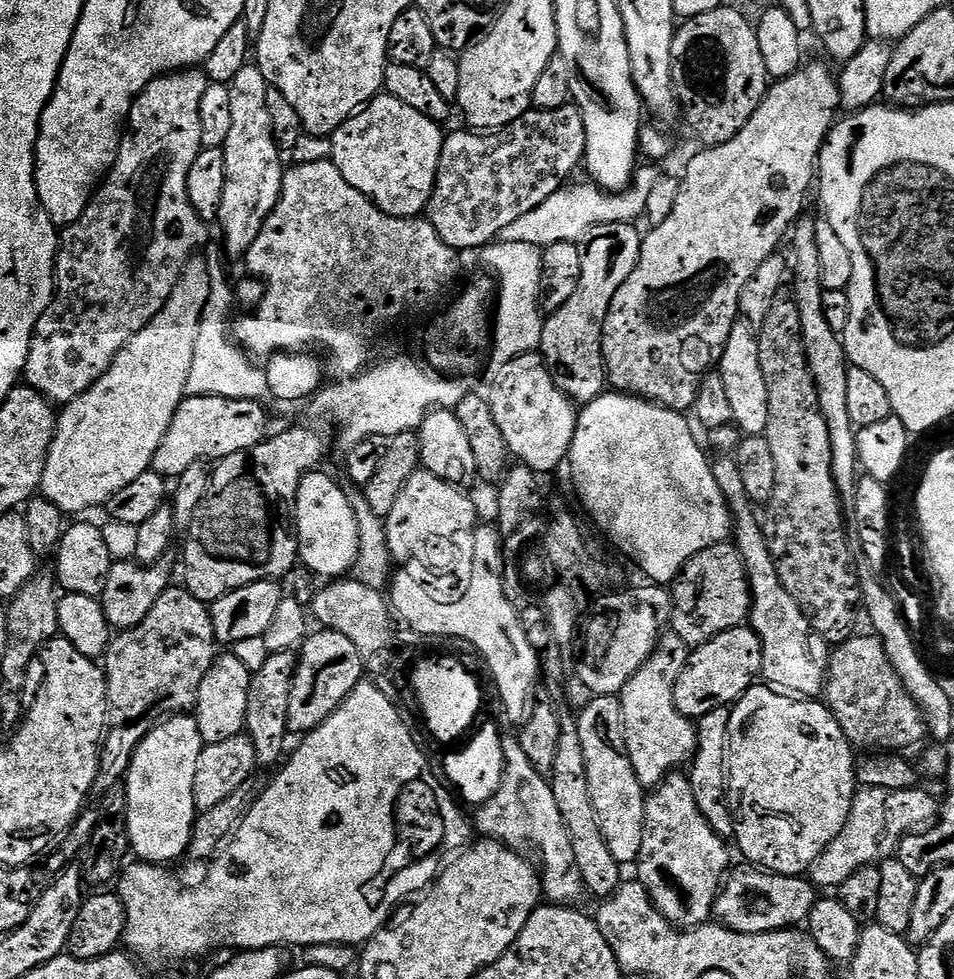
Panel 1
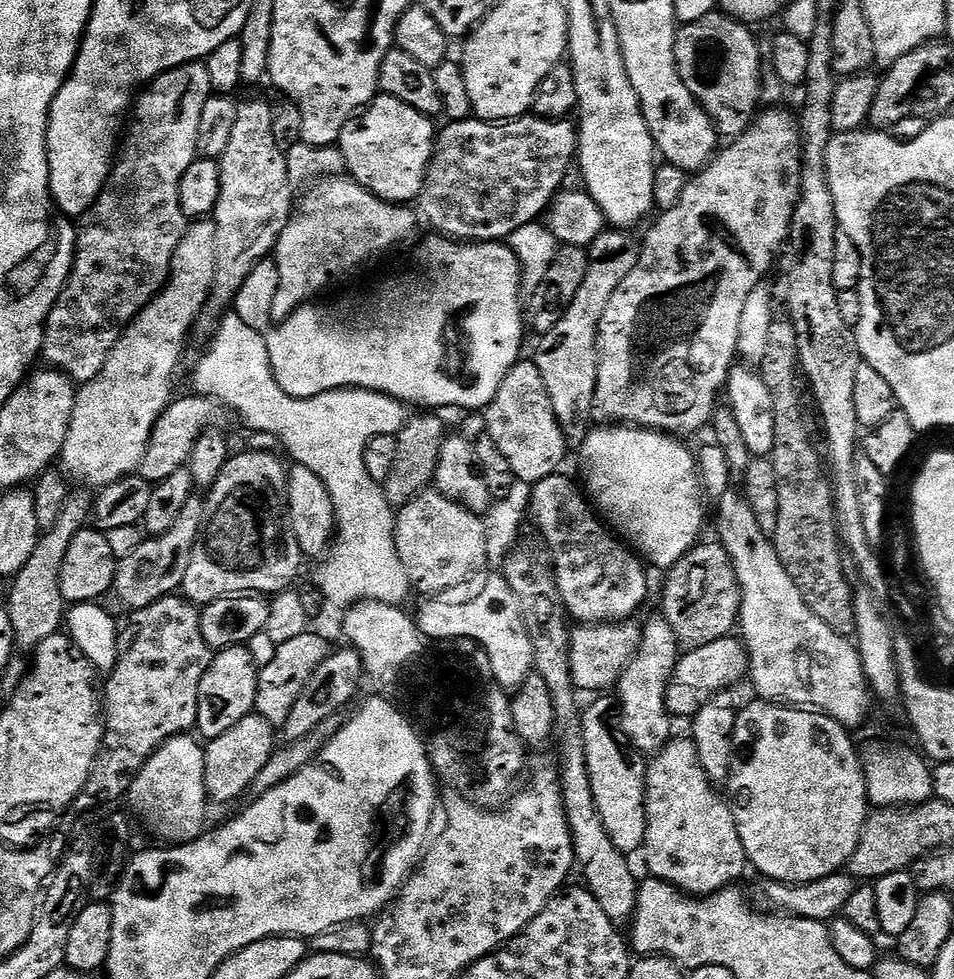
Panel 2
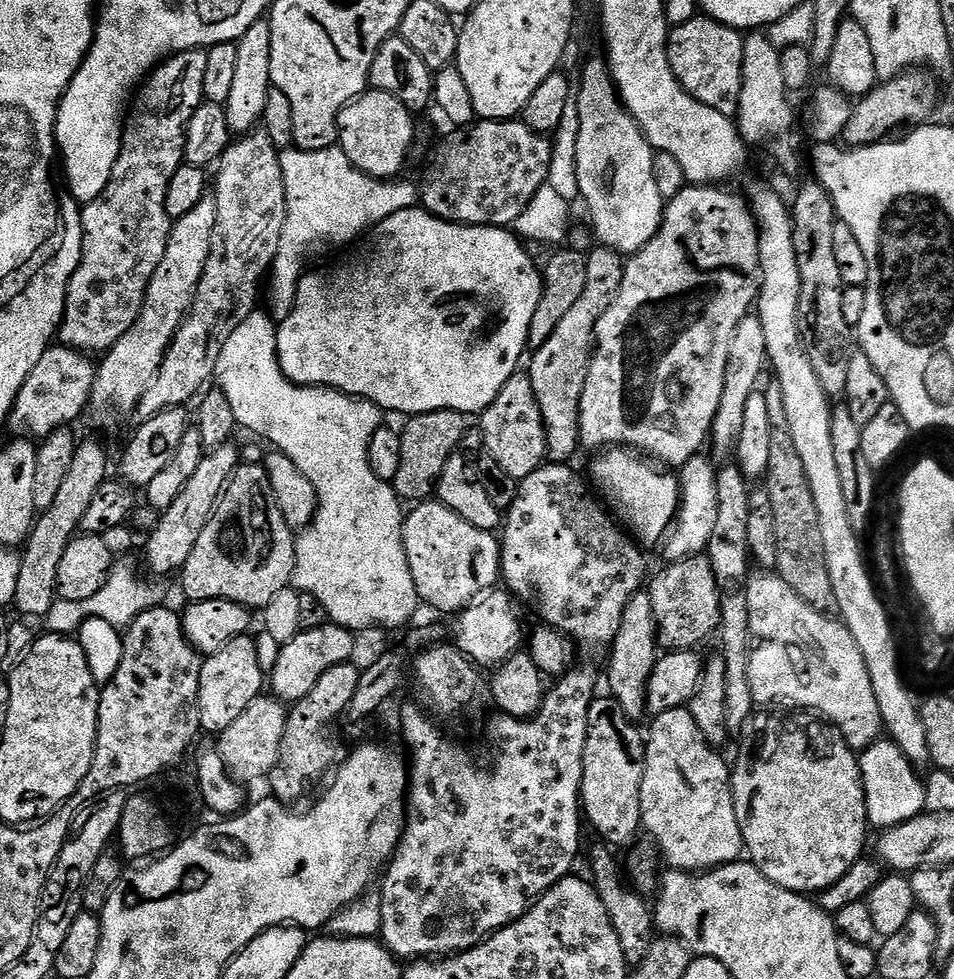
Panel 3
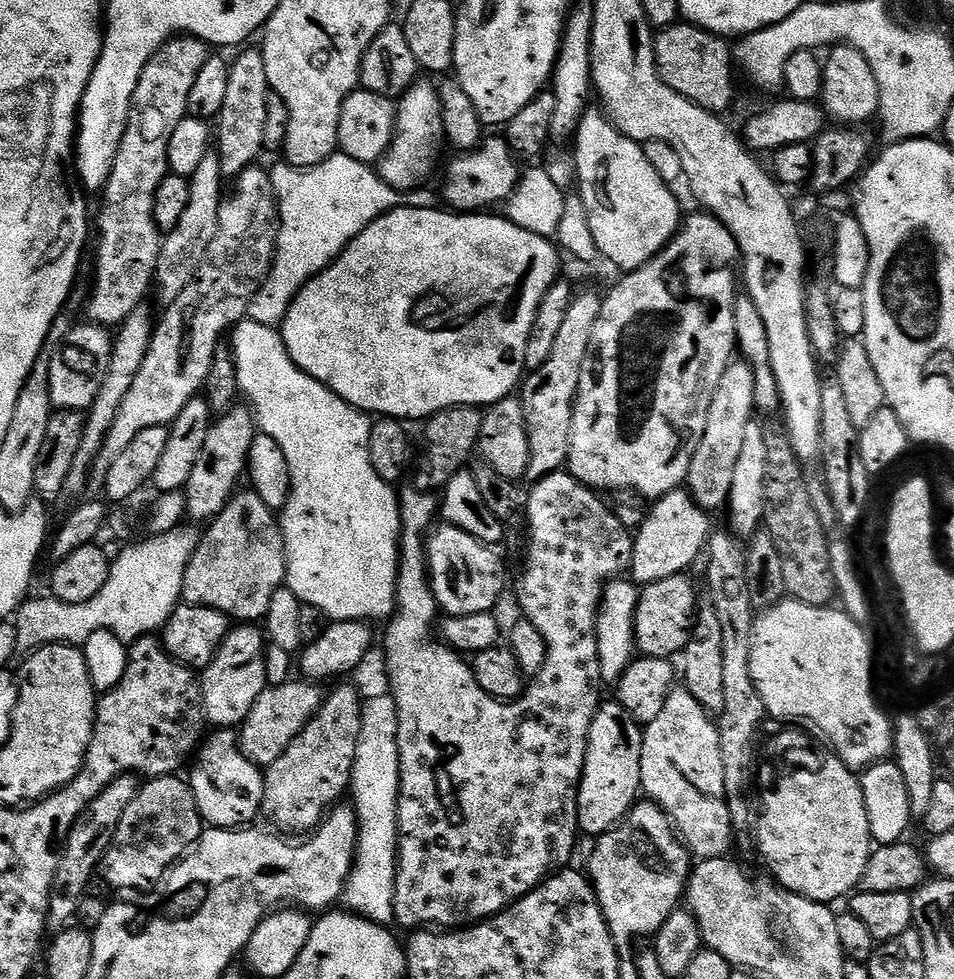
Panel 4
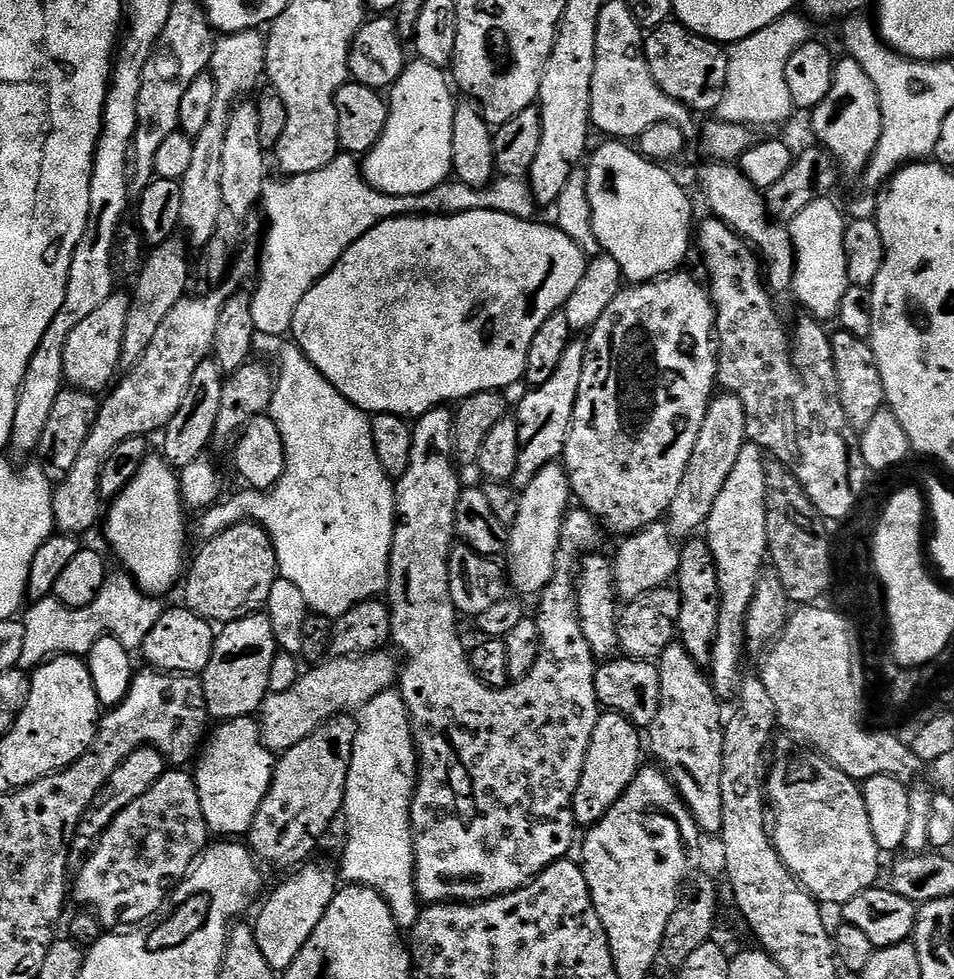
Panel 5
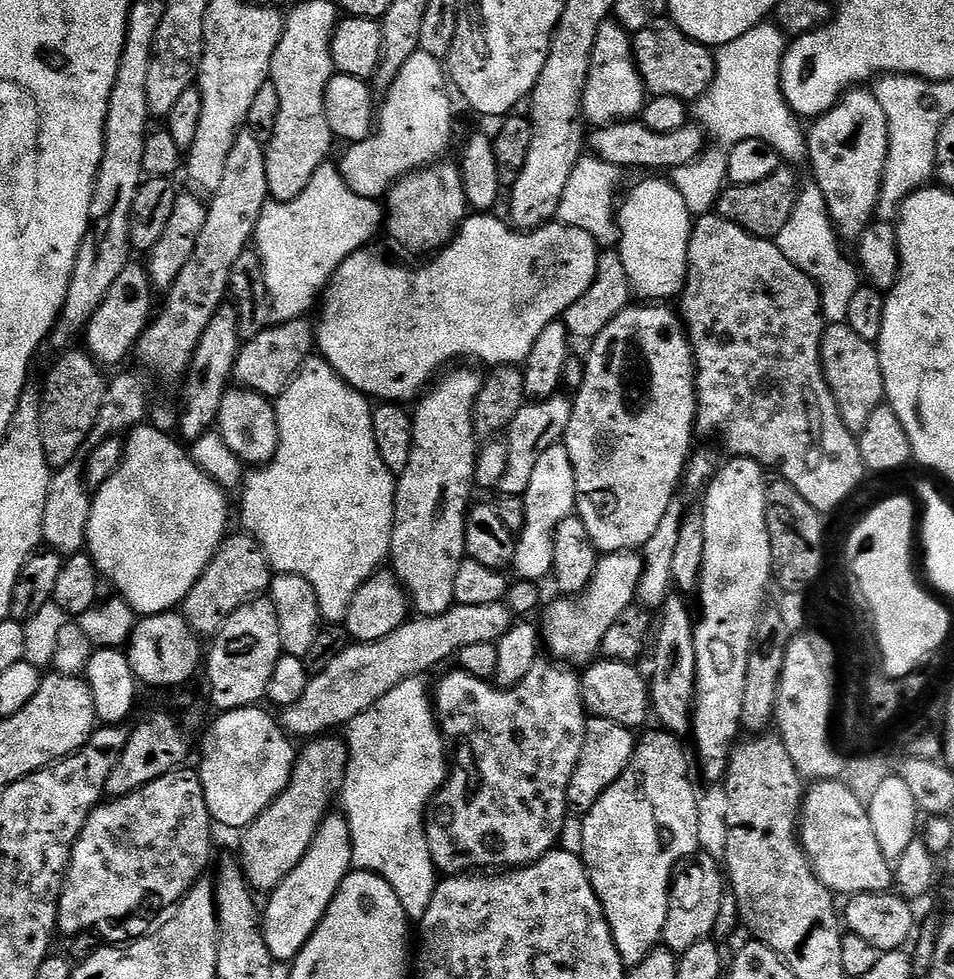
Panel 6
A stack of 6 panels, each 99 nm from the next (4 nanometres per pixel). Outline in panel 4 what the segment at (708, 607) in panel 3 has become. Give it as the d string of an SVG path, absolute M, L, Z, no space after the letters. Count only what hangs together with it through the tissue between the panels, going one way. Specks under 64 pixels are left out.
M688 574L676 575L662 579L640 588L638 610L634 614L634 634L636 650L640 656L654 658L676 658L681 655L690 642L692 627L696 621L698 595Z

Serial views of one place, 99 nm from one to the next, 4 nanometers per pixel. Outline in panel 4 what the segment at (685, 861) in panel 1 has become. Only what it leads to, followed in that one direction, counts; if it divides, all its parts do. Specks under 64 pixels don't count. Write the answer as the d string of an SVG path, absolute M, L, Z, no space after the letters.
M683 686L673 687L672 692L662 702L662 710L654 722L643 725L642 742L642 778L640 786L643 795L657 804L672 821L677 836L684 842L693 857L700 860L713 860L719 856L728 856L732 848L732 815L728 809L726 794L726 774L722 770L722 746L717 721Z

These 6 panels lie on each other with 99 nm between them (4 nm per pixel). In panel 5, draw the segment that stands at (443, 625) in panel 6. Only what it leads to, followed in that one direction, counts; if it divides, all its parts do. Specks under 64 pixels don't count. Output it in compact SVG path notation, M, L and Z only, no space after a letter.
M388 650L367 652L364 656L337 656L309 672L307 669L290 690L271 693L262 702L258 713L262 742L272 753L283 754L290 746L298 746L302 738L314 734L332 716L352 714L364 708L375 696L397 683L398 660L393 656Z

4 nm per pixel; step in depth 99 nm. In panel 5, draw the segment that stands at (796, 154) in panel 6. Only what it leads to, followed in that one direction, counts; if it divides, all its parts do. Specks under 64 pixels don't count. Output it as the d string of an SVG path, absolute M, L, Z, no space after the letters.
M803 15L779 17L768 26L742 38L727 49L726 94L718 109L719 119L739 124L784 124L794 113L790 86L786 86L786 66L802 45L809 43L813 25Z

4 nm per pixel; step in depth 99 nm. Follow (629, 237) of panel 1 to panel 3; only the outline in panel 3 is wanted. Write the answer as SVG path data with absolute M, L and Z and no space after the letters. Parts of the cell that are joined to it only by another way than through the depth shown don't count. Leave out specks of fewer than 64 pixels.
M596 246L587 253L586 286L578 302L558 322L554 334L546 338L546 346L531 353L532 368L527 369L534 382L534 398L542 410L542 422L546 426L546 446L548 460L554 464L568 464L576 451L581 451L580 443L580 403L582 390L586 386L586 374L592 361L596 324L610 310L616 291L622 286L625 257L613 248Z

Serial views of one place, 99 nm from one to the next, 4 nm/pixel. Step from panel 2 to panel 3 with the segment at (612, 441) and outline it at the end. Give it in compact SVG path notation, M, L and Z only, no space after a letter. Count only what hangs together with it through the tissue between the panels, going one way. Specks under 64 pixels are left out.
M604 450L597 456L600 457L592 464L591 483L594 488L596 483L595 491L607 511L623 525L637 545L648 549L660 544L669 535L681 506L679 479L668 470L655 472L651 463L628 450Z

